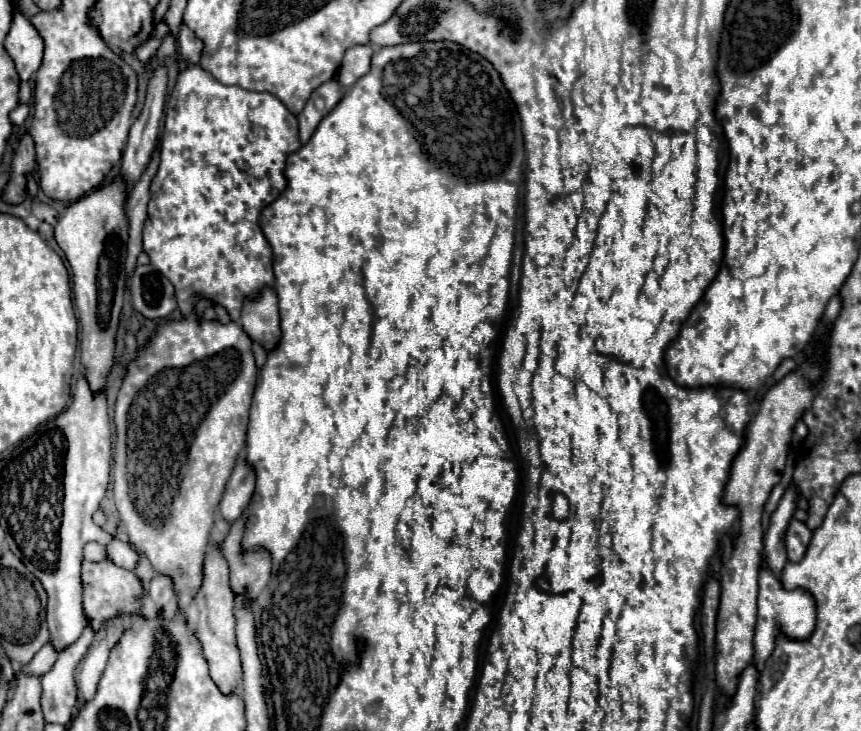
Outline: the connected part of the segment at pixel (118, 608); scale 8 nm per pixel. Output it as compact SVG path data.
M108 558L102 562L88 562L88 560L82 562L82 586L84 586L84 594L82 594L84 616L88 624L94 628L94 632L98 632L102 626L108 626L118 612L128 616L144 616L142 596L146 594L146 590L142 582L132 570L120 568Z

